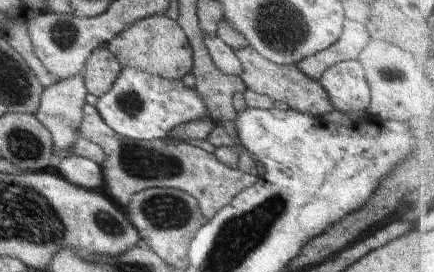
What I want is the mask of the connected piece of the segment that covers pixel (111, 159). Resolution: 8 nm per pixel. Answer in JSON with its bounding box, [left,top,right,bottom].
[79,104,260,221]

